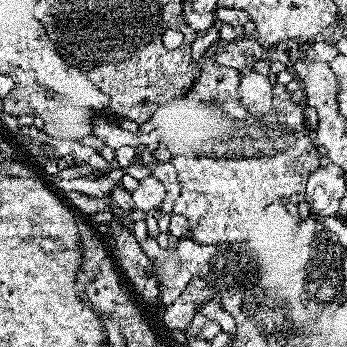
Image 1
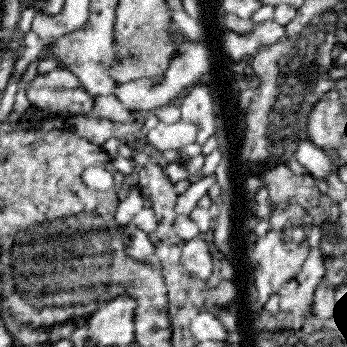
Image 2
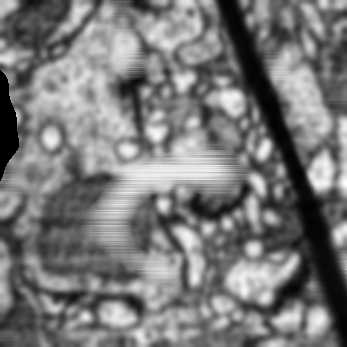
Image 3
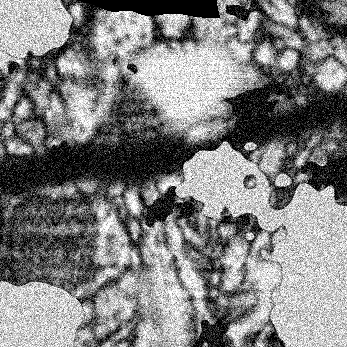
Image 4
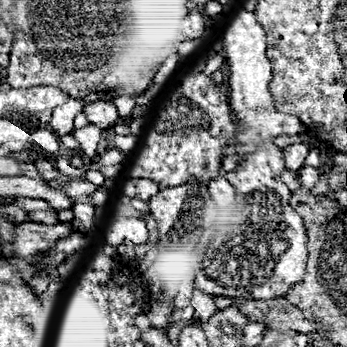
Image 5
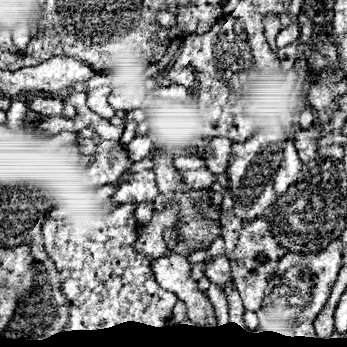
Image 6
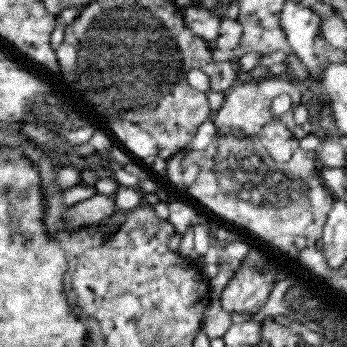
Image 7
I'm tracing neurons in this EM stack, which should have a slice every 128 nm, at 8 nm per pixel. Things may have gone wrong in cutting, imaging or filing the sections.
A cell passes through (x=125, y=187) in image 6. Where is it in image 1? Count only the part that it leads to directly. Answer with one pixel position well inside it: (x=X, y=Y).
(x=149, y=196)

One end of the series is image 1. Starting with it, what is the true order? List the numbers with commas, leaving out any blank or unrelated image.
1, 7, 5, 6, 4, 2, 3

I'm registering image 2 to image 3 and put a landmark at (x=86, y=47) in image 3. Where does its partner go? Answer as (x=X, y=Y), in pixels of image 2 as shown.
(x=19, y=91)

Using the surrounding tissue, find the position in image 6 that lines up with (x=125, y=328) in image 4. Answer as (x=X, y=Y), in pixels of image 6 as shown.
(x=127, y=233)

